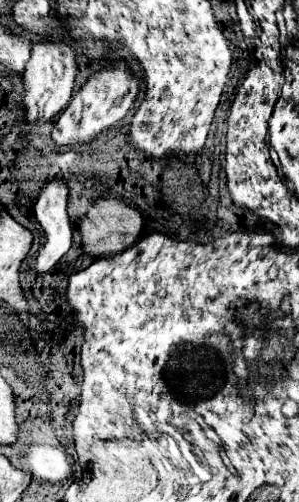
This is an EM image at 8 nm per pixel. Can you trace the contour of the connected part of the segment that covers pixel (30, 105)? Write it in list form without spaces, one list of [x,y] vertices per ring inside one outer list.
[[[49,41],[35,43],[31,49],[31,59],[25,65],[25,119],[27,121],[49,121],[53,115],[63,111],[71,101],[75,75],[79,71],[77,51],[69,41]]]

